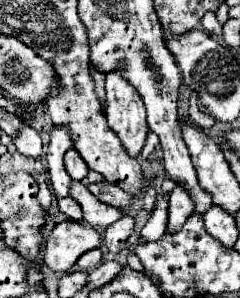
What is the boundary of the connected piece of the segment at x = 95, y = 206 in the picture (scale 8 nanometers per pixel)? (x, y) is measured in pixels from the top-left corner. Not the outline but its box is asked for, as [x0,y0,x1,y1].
[70,182,124,228]

